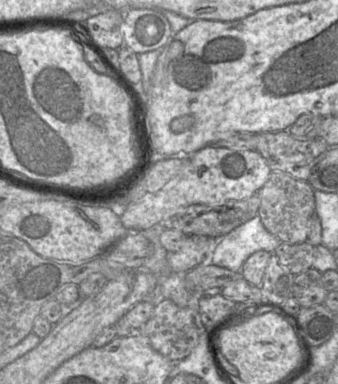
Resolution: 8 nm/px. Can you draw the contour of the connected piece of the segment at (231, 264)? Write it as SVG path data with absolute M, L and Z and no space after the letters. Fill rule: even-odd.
M256 215L219 239L210 261L233 272L240 272L251 254L258 250L274 253L280 243L281 240L269 232Z

